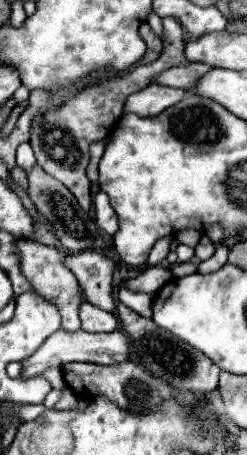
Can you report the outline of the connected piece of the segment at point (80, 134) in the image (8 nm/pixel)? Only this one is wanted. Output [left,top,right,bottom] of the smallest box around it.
[30,17,186,210]

